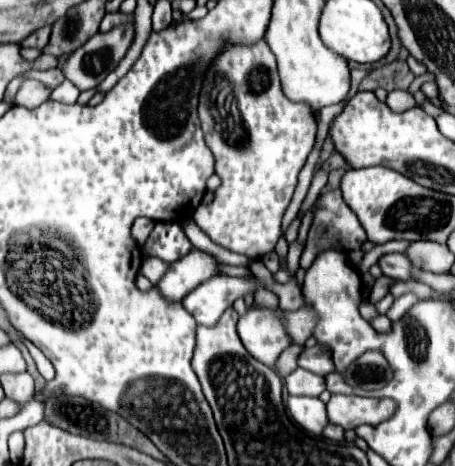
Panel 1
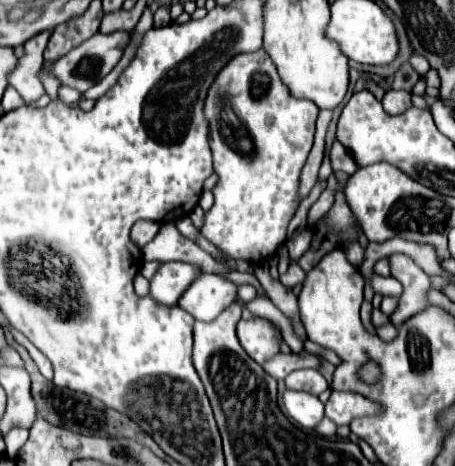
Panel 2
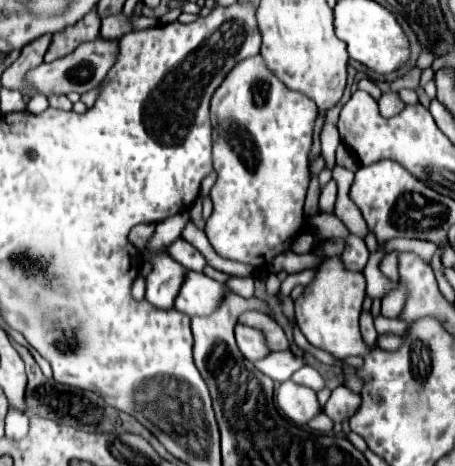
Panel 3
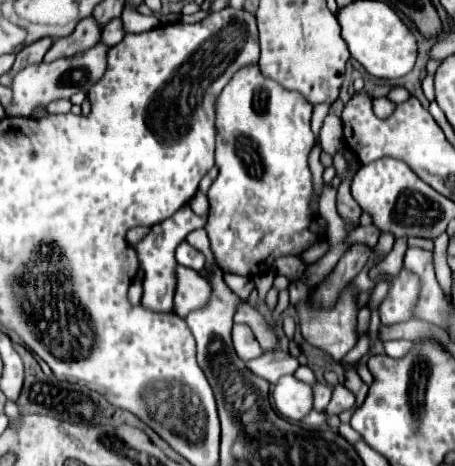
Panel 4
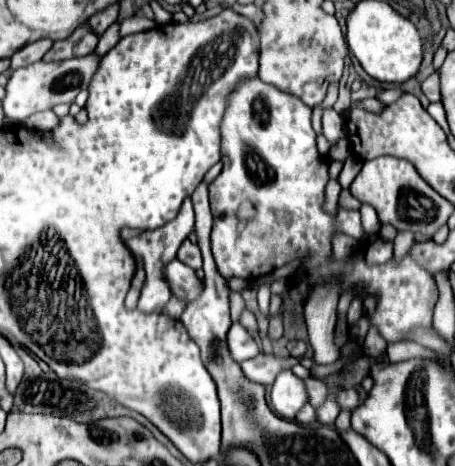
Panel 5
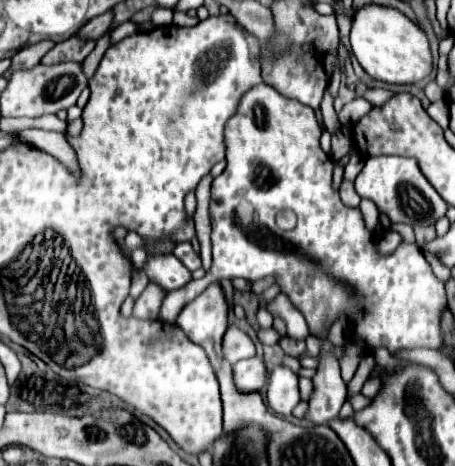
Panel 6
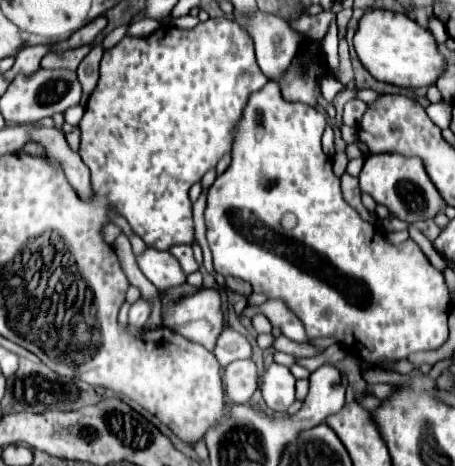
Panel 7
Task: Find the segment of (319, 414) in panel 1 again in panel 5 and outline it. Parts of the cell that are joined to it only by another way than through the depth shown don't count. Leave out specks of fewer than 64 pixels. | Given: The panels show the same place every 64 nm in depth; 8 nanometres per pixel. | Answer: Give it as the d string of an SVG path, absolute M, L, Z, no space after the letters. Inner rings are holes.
M282 370L274 384L272 384L272 392L270 392L270 402L272 408L278 416L294 420L296 412L304 406L306 402L306 394L304 394L304 382L294 376L290 370Z

